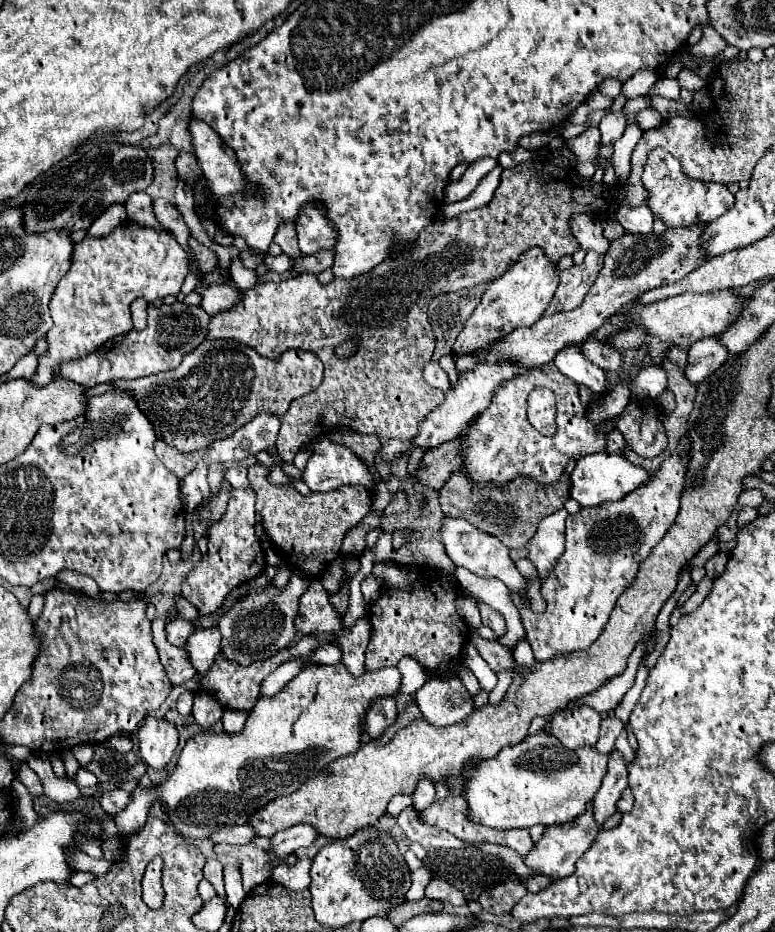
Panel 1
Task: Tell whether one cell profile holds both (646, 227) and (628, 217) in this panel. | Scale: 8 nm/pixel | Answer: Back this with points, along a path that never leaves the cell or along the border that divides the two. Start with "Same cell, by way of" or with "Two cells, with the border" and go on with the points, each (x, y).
Same cell, by way of (639, 218)

